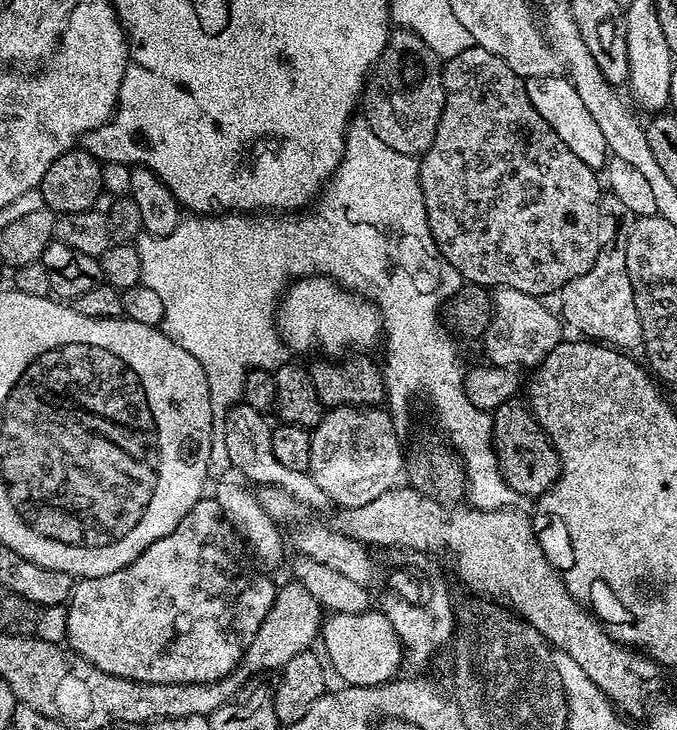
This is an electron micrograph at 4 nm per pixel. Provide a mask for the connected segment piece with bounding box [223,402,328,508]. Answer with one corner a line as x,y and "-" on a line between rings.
243,402
225,413
223,422
226,434
226,454
230,457
229,467
234,472
240,472
245,477
242,477
245,481
250,480
248,482
251,485
284,490
303,507
320,508
324,504
327,505
327,496
319,489
311,475
304,471
288,469
287,466
279,463
271,445
273,427
266,419
268,418
263,413

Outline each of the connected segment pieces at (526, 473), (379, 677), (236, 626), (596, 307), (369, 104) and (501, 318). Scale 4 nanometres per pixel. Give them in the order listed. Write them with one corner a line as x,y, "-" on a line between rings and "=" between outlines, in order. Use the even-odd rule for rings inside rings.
506,399
491,413
492,448
496,451
502,478
506,480
510,490
526,498
535,498
542,495
560,477
560,459
550,438
532,416
531,408
527,403
520,401
519,404
517,400
=
379,611
338,612
329,615
322,625
322,642
323,640
324,648
328,651
327,663
333,673
336,671
341,676
341,681
345,685
358,687
386,685
400,672
396,659
402,656
401,646
397,643
394,630
388,627
387,621
382,618
=
201,498
190,510
190,514
186,514
186,518
182,518
182,522
178,522
178,526
174,526
170,534
166,534
166,538
158,538
158,542
154,542
141,556
134,558
134,562
130,562
122,570
114,570
114,574
81,579
73,587
72,598
66,605
68,617
64,620
64,632
68,635
67,647
77,652
86,662
98,666
98,670
114,674
123,680
137,680
147,684
213,683
235,670
258,628
262,626
266,614
270,613
278,588
276,584
272,585
272,580
266,573
259,570
264,571
254,563
240,533
228,521
222,506
218,506
214,498
=
619,247
597,251
596,261
586,274
574,278
558,293
559,315
563,323
577,328
579,335
621,350
639,349
643,345
642,322
634,306
634,290
624,269
624,254
=
396,28
391,33
382,50
382,54
376,59
364,81
362,93
362,116
367,120
368,128
390,146
390,150
398,150
398,154
421,157
425,150
434,142
434,134
438,130
438,122
442,118
442,106
444,105
444,74
440,57
418,38
409,28
=
497,287
491,297
492,321
483,341
489,365
499,369
498,367
516,368
521,364
522,367
531,369
544,360
554,346
562,343
561,317
553,309
552,313
541,297
522,294
522,290
501,287

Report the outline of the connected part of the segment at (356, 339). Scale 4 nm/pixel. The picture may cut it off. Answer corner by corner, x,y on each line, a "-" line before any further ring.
308,276
293,281
285,289
280,303
277,304
276,328
293,353
320,349
328,353
325,355
340,356
346,350
366,352
375,343
377,345
383,333
383,320
376,305
367,302
362,296
351,293
326,276

